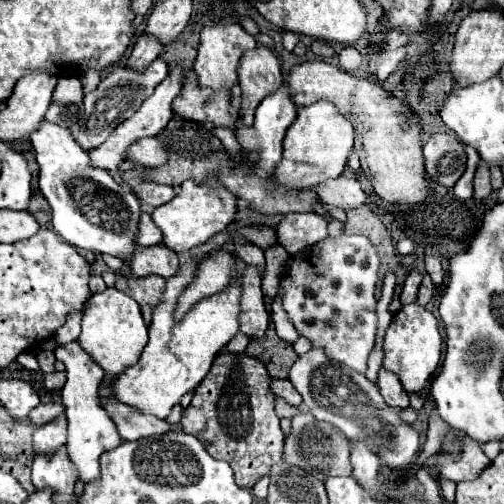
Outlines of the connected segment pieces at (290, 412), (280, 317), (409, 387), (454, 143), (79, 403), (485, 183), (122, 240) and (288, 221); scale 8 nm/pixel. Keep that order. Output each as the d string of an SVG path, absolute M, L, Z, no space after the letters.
M275 399L275 413L277 413L277 417L279 419L283 419L283 417L293 417L295 413L297 413L297 407L293 407L293 405L289 405L287 401L283 401L283 399Z
M277 295L277 297L275 297L275 301L273 301L273 313L271 313L271 317L273 317L273 323L275 323L277 335L279 335L279 337L283 337L283 341L295 343L295 339L299 337L299 333L297 333L295 325L291 323L289 315L285 313L283 303L281 303L281 297L279 297L279 295Z
M417 303L401 307L393 315L393 321L387 329L383 351L385 351L383 365L387 365L387 369L391 369L401 379L403 389L407 393L421 391L441 361L443 337L439 331L439 321L435 319L433 313L429 313L425 307L421 307Z
M435 133L423 145L425 173L439 185L453 187L465 171L465 149L461 141L447 133Z
M67 343L67 345L57 345L55 347L55 357L65 363L65 373L67 373L67 383L61 391L63 395L63 405L65 405L65 415L67 415L67 453L71 463L77 469L77 479L83 481L85 485L99 479L99 457L107 449L115 449L121 443L121 437L115 429L115 423L111 417L103 413L103 407L99 405L99 383L103 379L103 371L79 349L79 343Z
M483 161L477 165L475 179L473 179L473 187L475 187L475 193L473 193L473 197L475 197L475 199L485 199L485 197L491 193L489 167L487 167L487 165L483 165Z
M43 121L29 141L39 163L39 189L53 211L53 229L75 247L129 261L135 251L135 229L141 213L131 187L117 183L107 169L93 167L89 153L61 125Z
M289 213L277 225L279 243L295 255L327 237L327 221L317 213Z

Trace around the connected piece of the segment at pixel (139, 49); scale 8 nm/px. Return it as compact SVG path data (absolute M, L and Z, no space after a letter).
M143 33L143 35L137 37L137 41L135 41L135 45L133 45L133 51L131 51L129 59L127 59L127 65L129 65L131 69L141 71L141 69L147 67L151 61L155 61L161 51L163 51L163 45L161 45L153 35Z

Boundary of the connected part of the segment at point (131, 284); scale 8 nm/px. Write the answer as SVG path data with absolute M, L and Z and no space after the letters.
M147 275L139 279L127 277L127 295L139 303L147 325L151 323L151 311L153 311L153 305L157 305L161 297L163 285L165 285L165 279L159 275Z

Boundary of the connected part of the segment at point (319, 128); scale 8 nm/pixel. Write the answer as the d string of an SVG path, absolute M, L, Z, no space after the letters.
M317 101L307 107L297 107L297 117L283 139L283 159L275 171L275 183L285 189L315 187L325 179L339 177L353 151L353 125L329 101Z

